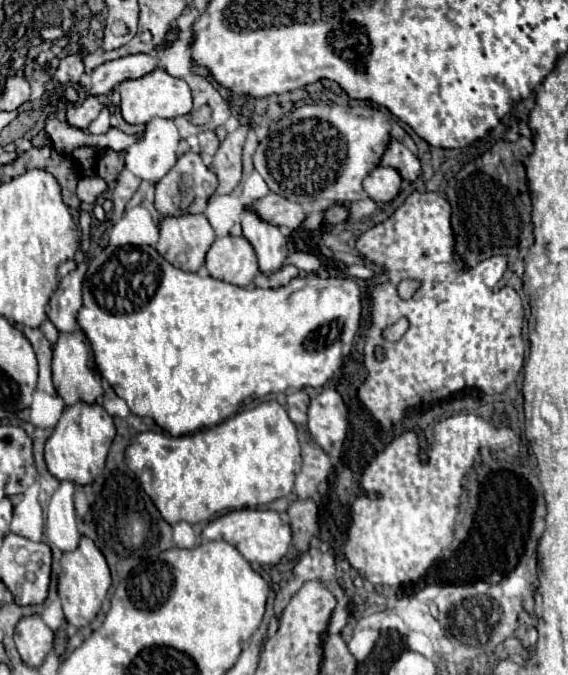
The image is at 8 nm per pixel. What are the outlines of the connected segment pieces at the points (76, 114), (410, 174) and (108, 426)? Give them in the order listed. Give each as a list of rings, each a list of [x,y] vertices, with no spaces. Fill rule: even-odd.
[[[90,96],[90,98],[84,100],[84,104],[70,106],[68,112],[66,112],[66,120],[68,120],[68,124],[74,126],[74,128],[86,130],[86,128],[90,126],[90,122],[98,118],[98,114],[102,112],[102,108],[104,108],[104,104],[102,104],[98,98]]]
[[[392,140],[382,156],[380,166],[390,166],[398,170],[404,180],[416,180],[420,174],[420,160],[398,140]]]
[[[78,402],[74,406],[66,406],[58,426],[54,428],[44,448],[48,472],[60,482],[68,480],[80,486],[94,482],[104,470],[106,454],[110,450],[114,434],[116,434],[116,428],[114,428],[112,416],[102,408],[102,404]]]

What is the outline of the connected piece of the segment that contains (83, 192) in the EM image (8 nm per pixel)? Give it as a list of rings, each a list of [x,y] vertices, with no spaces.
[[[84,176],[78,182],[78,198],[82,202],[94,204],[96,198],[106,190],[106,182],[100,176]]]

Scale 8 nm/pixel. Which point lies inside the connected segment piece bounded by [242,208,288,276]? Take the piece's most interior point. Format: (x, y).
(270, 246)

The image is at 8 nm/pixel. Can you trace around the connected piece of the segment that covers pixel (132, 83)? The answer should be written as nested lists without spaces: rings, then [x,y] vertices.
[[[160,68],[144,74],[142,78],[120,82],[118,92],[122,96],[122,102],[120,102],[122,118],[128,124],[148,124],[156,116],[176,118],[176,116],[184,116],[192,110],[192,94],[190,94],[188,84],[180,78],[170,76],[166,70],[160,70]]]

